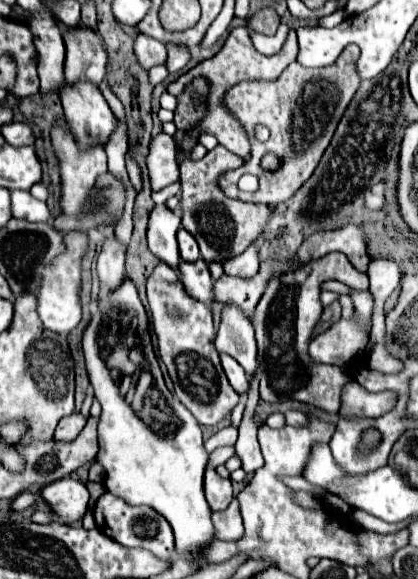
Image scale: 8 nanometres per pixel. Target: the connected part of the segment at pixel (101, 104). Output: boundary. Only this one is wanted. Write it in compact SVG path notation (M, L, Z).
M78 82L74 86L66 84L58 96L62 100L62 106L64 106L64 114L66 114L70 132L72 132L76 144L80 146L80 150L88 150L88 148L96 148L96 146L106 148L112 132L116 130L118 120L116 120L114 112L110 110L110 106L108 106L106 98L102 96L102 92L96 86L88 84L88 82L84 82L84 84Z

